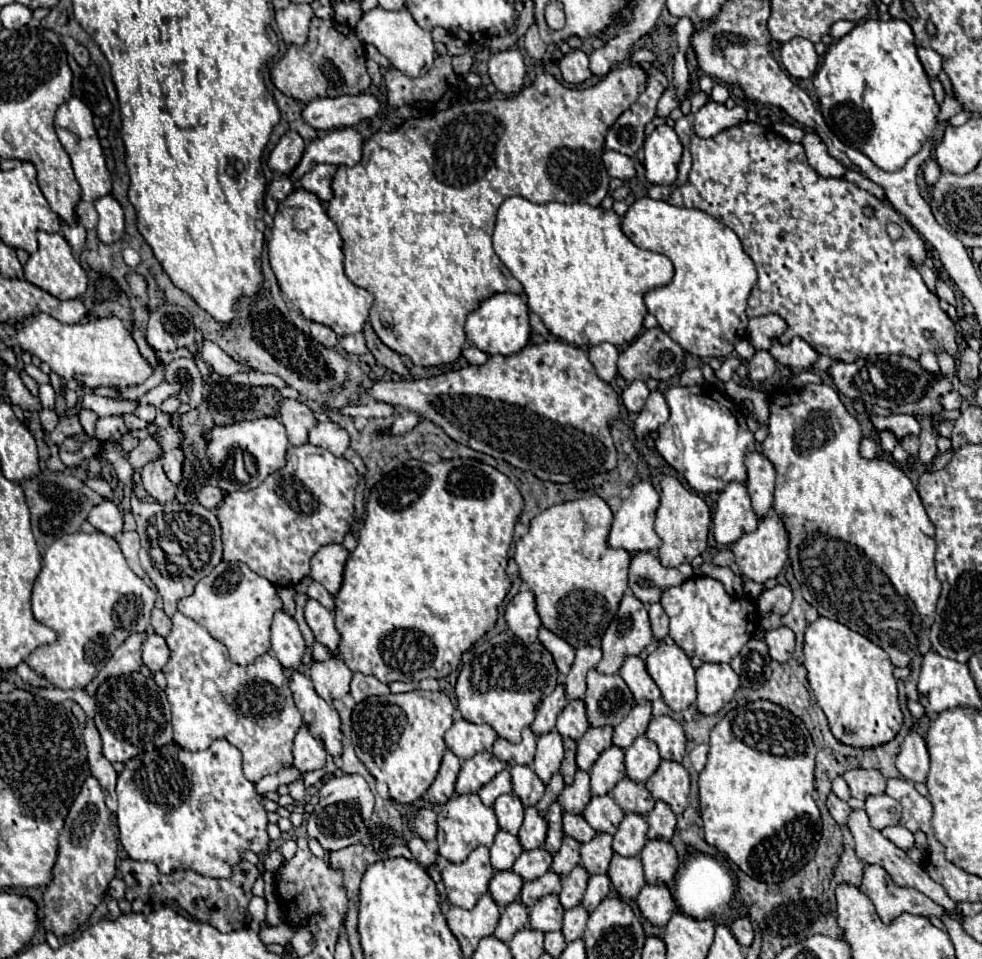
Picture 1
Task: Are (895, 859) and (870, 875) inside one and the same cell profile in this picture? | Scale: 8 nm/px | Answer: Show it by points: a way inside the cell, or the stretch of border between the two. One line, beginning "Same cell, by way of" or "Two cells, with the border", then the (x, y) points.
Two cells, with the border (864, 864), (881, 865), (891, 875), (897, 885), (917, 889), (917, 891), (924, 893), (929, 899), (936, 901), (941, 907), (944, 907), (947, 913)

